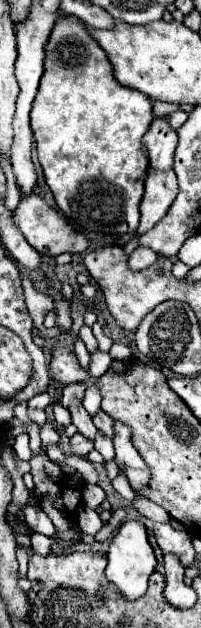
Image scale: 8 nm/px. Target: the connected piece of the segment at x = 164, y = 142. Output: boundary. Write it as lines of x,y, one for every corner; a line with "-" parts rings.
155,118
143,138
149,154
149,166
159,172
173,170
173,156
177,148
177,132
173,132
165,118

